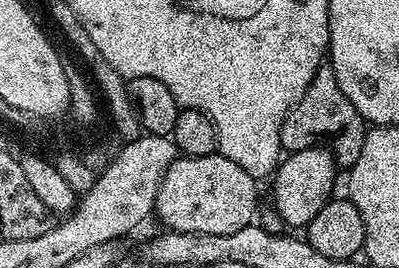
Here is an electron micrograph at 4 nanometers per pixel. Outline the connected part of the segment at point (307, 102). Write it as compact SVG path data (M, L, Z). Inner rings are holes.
M323 63L316 71L312 83L308 83L308 91L304 91L302 98L290 108L288 115L282 120L280 139L287 154L328 143L335 166L339 170L349 171L356 159L360 159L360 151L364 151L367 132L368 122L362 118L360 111L356 111L356 107L352 107L352 103L348 103L348 95L340 91L334 69L328 63Z

